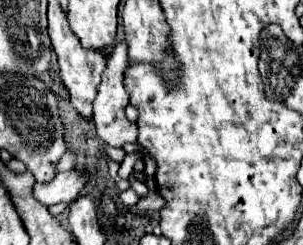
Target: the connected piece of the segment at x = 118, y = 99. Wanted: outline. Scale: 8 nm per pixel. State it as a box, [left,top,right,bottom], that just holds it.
[93,41,137,147]

